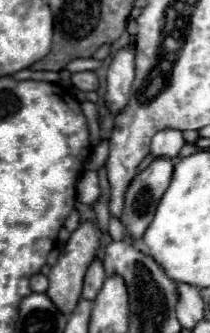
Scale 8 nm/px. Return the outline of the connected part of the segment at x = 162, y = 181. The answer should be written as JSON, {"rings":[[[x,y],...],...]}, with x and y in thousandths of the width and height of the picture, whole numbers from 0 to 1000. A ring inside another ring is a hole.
{"rings":[[[738,474],[690,511],[671,511],[605,565],[595,631],[576,667],[605,685],[605,715],[662,721],[738,643],[776,577],[824,529],[824,474]]]}

